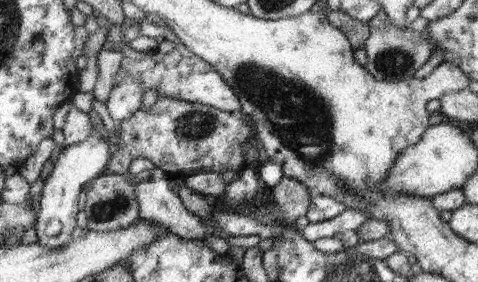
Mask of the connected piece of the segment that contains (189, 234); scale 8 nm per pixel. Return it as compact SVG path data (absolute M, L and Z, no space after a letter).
M156 167L155 169L151 170L150 178L148 178L148 180L136 183L134 179L135 196L139 207L139 216L144 219L152 219L153 222L157 222L158 224L161 224L161 226L173 231L173 233L177 234L179 238L188 241L205 241L207 234L201 218L196 216L196 214L193 212L190 212L184 206L182 199L172 190L172 188L170 188L170 178L171 175L169 173L164 172L161 168Z

